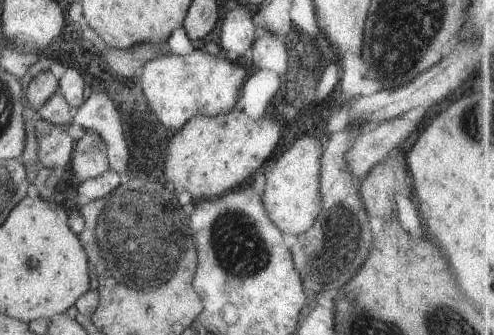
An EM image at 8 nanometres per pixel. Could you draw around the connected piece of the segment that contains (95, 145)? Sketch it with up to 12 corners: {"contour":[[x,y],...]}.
{"contour":[[92,129],[75,142],[70,167],[80,182],[110,169]]}

